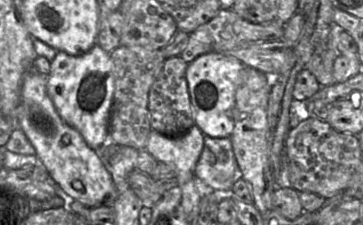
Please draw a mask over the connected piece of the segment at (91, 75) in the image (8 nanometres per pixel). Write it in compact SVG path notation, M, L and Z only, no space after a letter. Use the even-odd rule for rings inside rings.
M97 43L85 54L72 56L57 51L50 63L47 92L61 118L82 135L94 150L109 139L109 117L114 93L113 64L110 54Z

